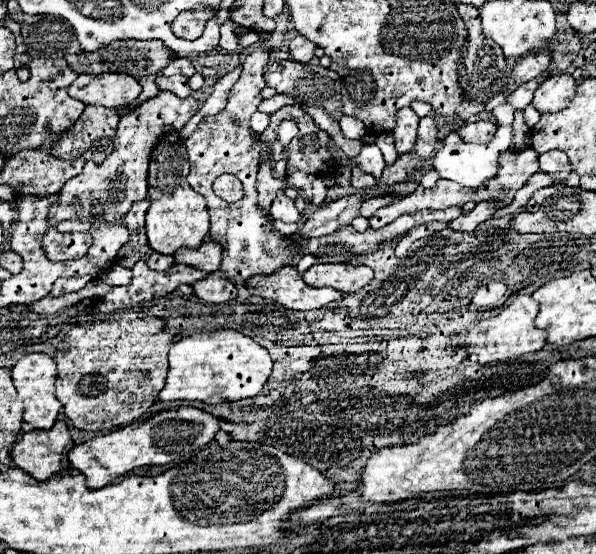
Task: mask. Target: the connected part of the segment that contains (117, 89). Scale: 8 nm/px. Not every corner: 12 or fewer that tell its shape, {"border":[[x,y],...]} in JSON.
{"border":[[80,74],[68,94],[120,108],[140,96],[128,74]]}

